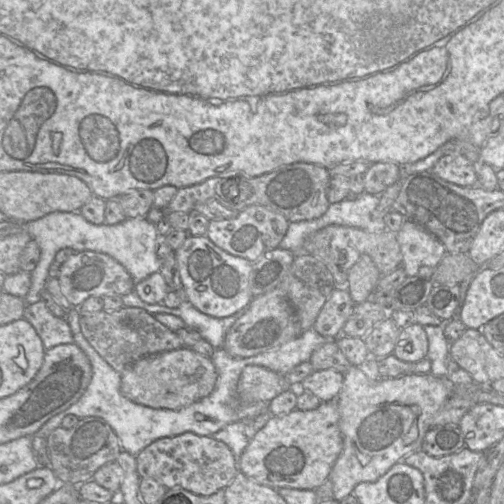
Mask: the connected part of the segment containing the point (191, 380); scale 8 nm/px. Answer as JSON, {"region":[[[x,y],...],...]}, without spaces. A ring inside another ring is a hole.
{"region":[[[190,347],[146,356],[121,373],[121,393],[132,402],[154,409],[180,409],[208,396],[215,388],[217,370],[211,358]]]}

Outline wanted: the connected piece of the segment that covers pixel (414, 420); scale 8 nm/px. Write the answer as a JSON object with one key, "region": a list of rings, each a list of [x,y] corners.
{"region":[[[352,365],[344,374],[341,391],[335,400],[340,414],[343,449],[328,477],[333,484],[333,499],[340,502],[353,494],[358,483],[378,480],[395,463],[421,449],[423,438],[431,428],[431,419],[452,393],[453,386],[446,377],[437,377],[430,372],[370,380],[360,367]]]}

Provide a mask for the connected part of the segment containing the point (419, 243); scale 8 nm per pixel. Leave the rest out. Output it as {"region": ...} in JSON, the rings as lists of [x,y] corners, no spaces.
{"region":[[[405,220],[396,232],[407,277],[422,267],[436,267],[447,254],[444,245],[430,232],[411,220]]]}

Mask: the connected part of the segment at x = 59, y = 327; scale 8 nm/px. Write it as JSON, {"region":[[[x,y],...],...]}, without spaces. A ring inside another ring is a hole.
{"region":[[[42,300],[34,304],[27,304],[23,318],[34,327],[46,350],[74,342],[66,319],[52,314]]]}

